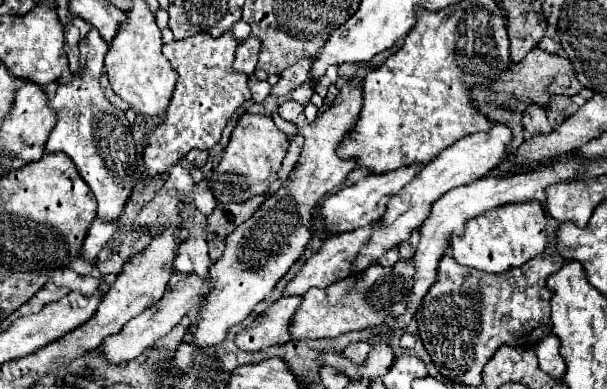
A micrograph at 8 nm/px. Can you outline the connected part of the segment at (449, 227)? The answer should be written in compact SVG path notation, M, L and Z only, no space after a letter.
M569 154L569 156L563 156L563 158L555 160L555 162L551 162L551 166L547 166L543 170L535 170L535 172L527 172L527 174L515 174L515 176L503 176L503 178L483 176L483 178L467 184L467 186L449 190L443 198L439 198L439 202L435 202L435 206L431 208L431 214L427 216L427 220L419 228L421 238L419 238L419 244L415 246L415 254L413 254L413 264L415 264L417 272L413 276L411 294L407 296L407 310L393 318L393 324L389 326L389 332L395 332L399 328L407 328L407 324L411 322L421 298L427 294L431 284L437 280L439 260L447 254L451 238L463 234L463 226L465 226L467 218L475 218L475 216L483 214L489 208L497 208L497 206L503 206L503 204L509 204L509 202L537 200L537 202L543 204L543 194L545 194L545 188L549 184L569 180L575 174L579 174L581 168L583 168L583 164L579 164L575 160L575 154Z

